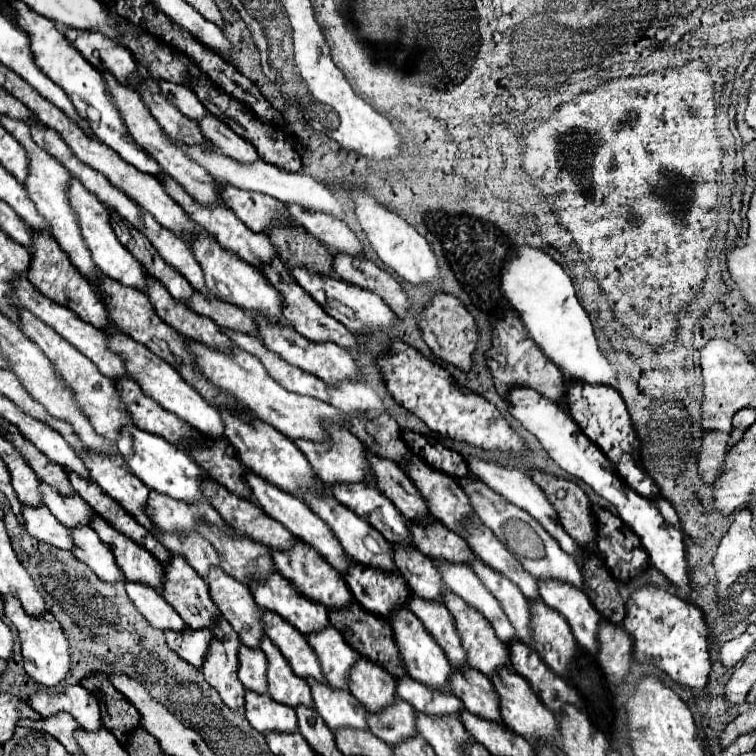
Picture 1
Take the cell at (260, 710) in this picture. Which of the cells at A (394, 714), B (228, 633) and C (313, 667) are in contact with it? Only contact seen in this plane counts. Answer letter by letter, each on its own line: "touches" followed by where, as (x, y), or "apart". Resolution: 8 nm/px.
A: apart
B: touches (243, 700)
C: apart

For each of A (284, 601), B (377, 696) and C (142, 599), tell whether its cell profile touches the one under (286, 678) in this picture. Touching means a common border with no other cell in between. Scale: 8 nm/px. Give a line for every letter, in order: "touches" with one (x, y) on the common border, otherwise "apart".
A: apart
B: apart
C: apart

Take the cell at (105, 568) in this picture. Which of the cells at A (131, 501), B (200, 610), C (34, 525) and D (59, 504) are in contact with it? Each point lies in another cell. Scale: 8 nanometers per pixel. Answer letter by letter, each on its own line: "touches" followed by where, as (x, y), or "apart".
A: apart
B: apart
C: touches (73, 540)
D: touches (79, 526)

